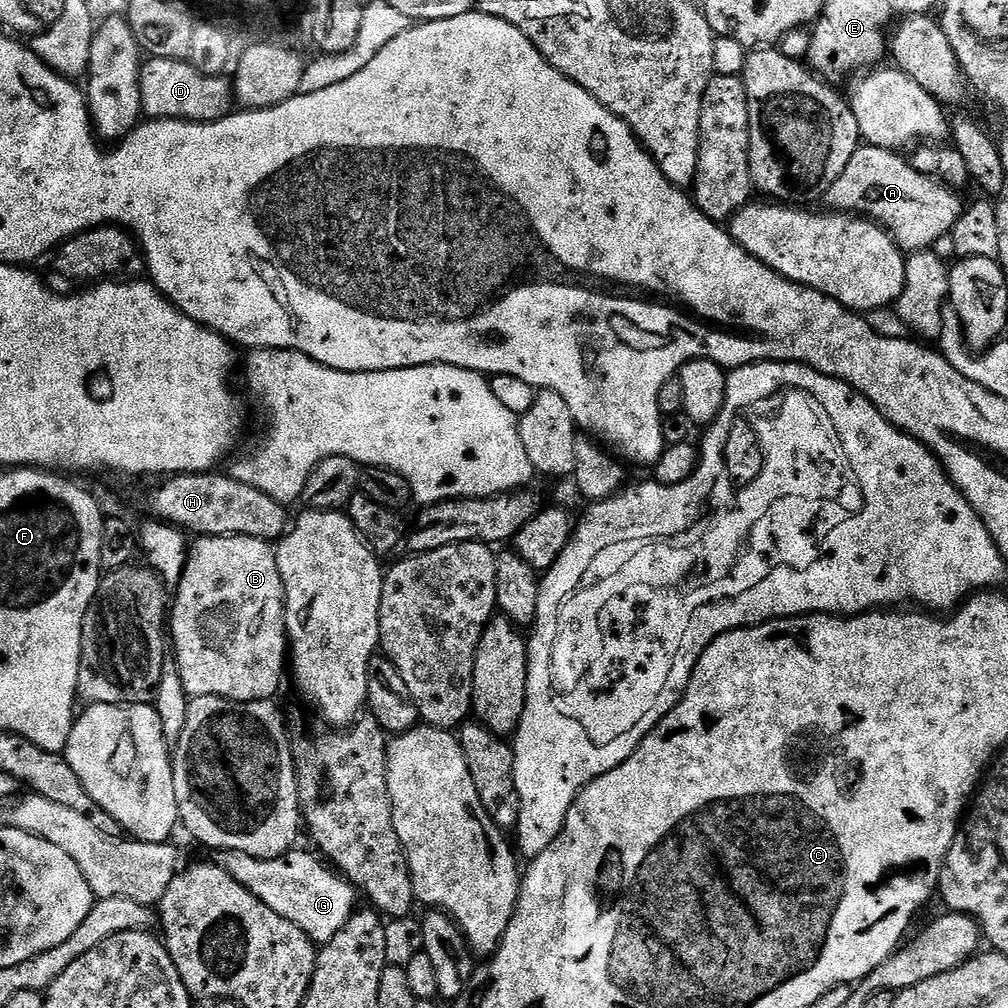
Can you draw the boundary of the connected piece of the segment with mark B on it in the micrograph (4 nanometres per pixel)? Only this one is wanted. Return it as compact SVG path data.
M201 536L189 547L188 561L179 584L175 585L176 601L170 604L170 648L176 651L174 667L180 673L182 686L189 697L218 696L222 700L266 700L275 697L280 688L280 679L286 676L286 633L284 631L284 587L282 586L276 553L267 540L246 538L245 536Z

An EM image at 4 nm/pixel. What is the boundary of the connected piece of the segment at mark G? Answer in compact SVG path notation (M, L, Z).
M293 850L273 860L259 860L253 856L243 856L240 852L226 852L219 857L218 863L243 888L270 906L274 914L280 914L293 923L311 938L313 944L323 946L334 938L334 934L338 934L338 930L342 930L342 926L346 926L352 913L357 911L358 892L343 876L313 856Z

